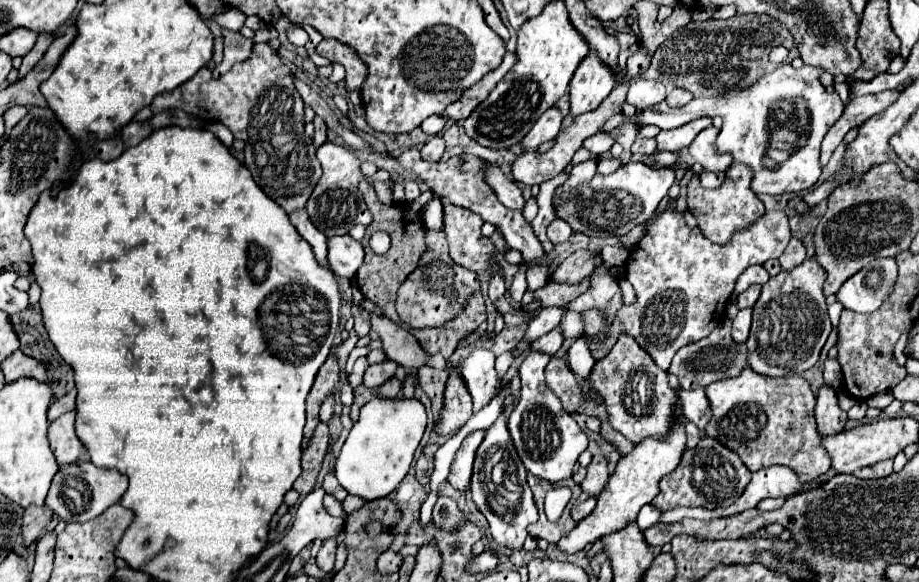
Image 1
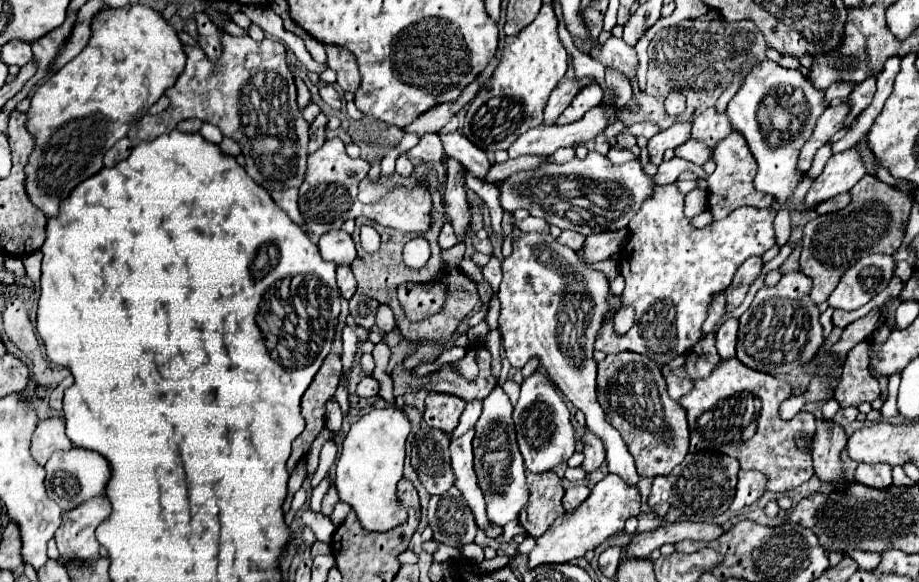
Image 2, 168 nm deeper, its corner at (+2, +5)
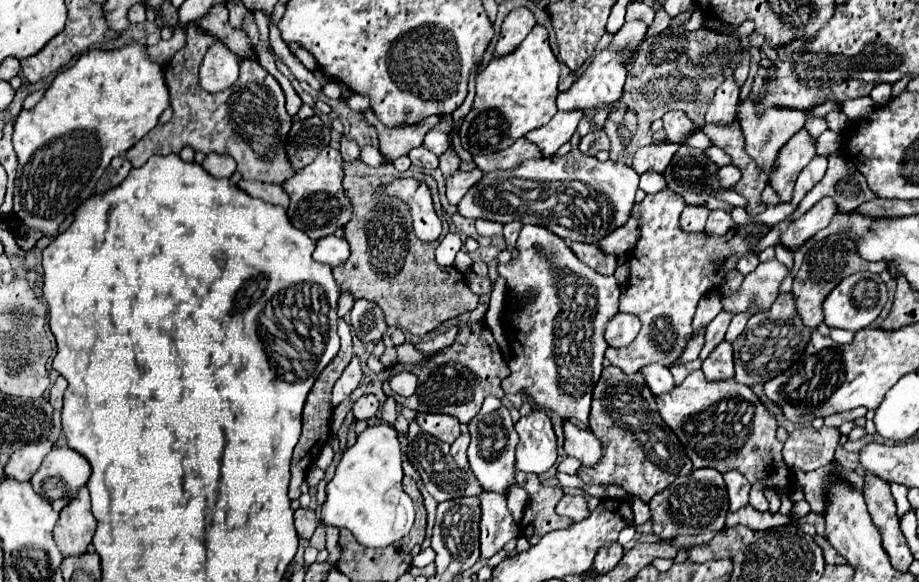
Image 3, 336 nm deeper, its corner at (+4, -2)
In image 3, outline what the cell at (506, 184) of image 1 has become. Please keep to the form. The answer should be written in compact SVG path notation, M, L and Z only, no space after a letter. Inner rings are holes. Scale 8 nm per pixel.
M429 130L425 140L423 140L423 146L427 146L433 154L441 156L441 154L445 154L449 150L449 136L445 132L441 132L441 130Z

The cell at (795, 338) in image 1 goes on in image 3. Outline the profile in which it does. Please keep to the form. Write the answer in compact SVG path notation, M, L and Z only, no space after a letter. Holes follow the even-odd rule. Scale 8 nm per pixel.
M793 292L779 294L769 310L757 312L749 318L745 332L739 334L733 342L735 380L747 386L757 386L769 382L773 376L779 376L781 372L791 368L793 360L801 358L801 352L805 352L805 346L809 344L811 332L811 328L805 328L805 324L801 324L801 316L797 316Z

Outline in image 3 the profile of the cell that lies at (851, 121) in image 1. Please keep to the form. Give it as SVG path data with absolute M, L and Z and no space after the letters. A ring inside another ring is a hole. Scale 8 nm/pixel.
M805 128L801 132L797 132L797 136L793 136L781 148L777 166L775 166L775 172L769 180L769 184L777 190L777 194L781 196L783 202L791 200L795 180L797 180L799 172L815 158L815 150L817 150L815 138Z

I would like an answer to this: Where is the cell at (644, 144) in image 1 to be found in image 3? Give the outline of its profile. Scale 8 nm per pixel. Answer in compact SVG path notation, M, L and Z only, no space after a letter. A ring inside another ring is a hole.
M603 130L589 132L585 138L581 138L581 144L579 144L579 150L589 156L595 156L599 150L609 150L609 148L611 148L611 140Z

